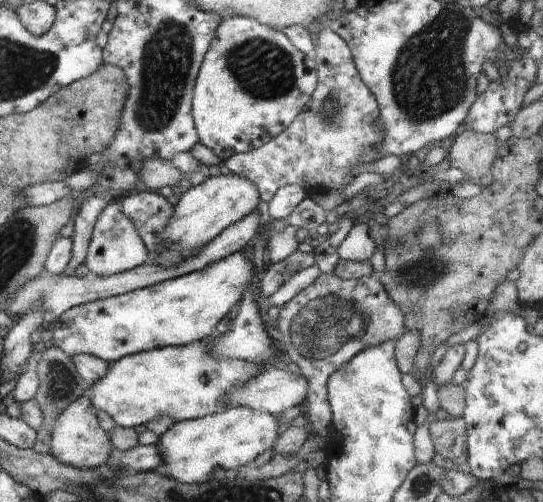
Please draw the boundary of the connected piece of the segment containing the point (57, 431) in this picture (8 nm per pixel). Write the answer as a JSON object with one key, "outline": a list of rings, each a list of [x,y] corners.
{"outline":[[[84,394],[73,401],[57,419],[50,440],[50,454],[59,462],[77,468],[97,468],[107,466],[114,446],[109,433],[103,431],[98,421],[98,413],[93,408],[89,396]]]}

